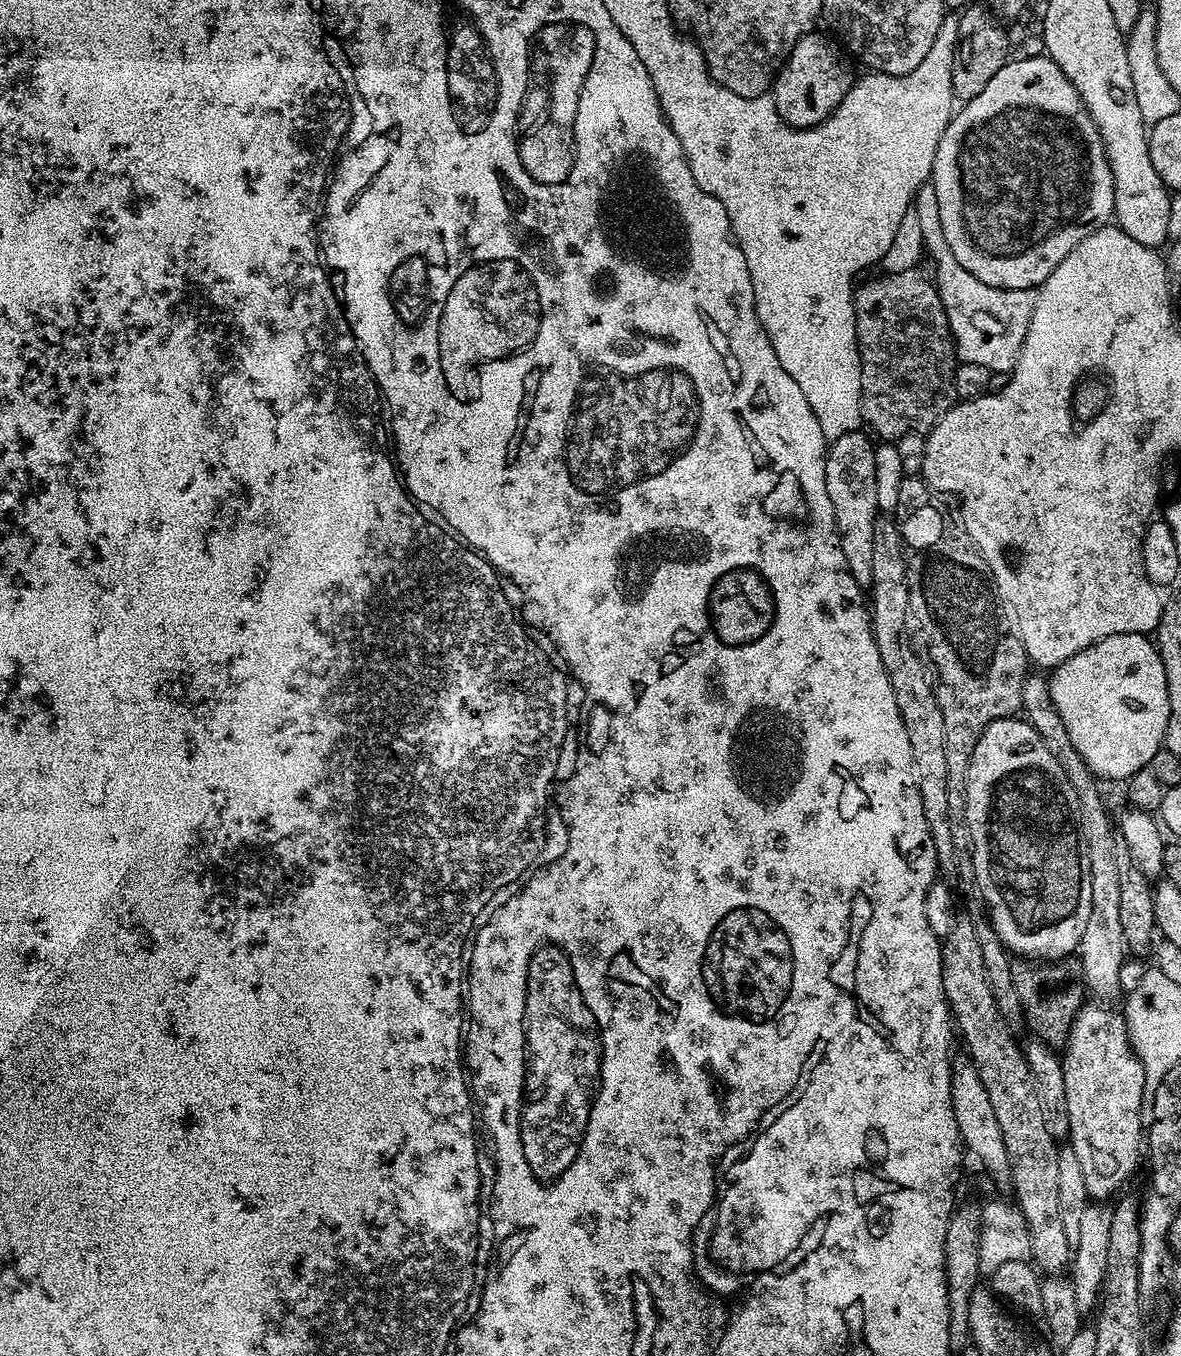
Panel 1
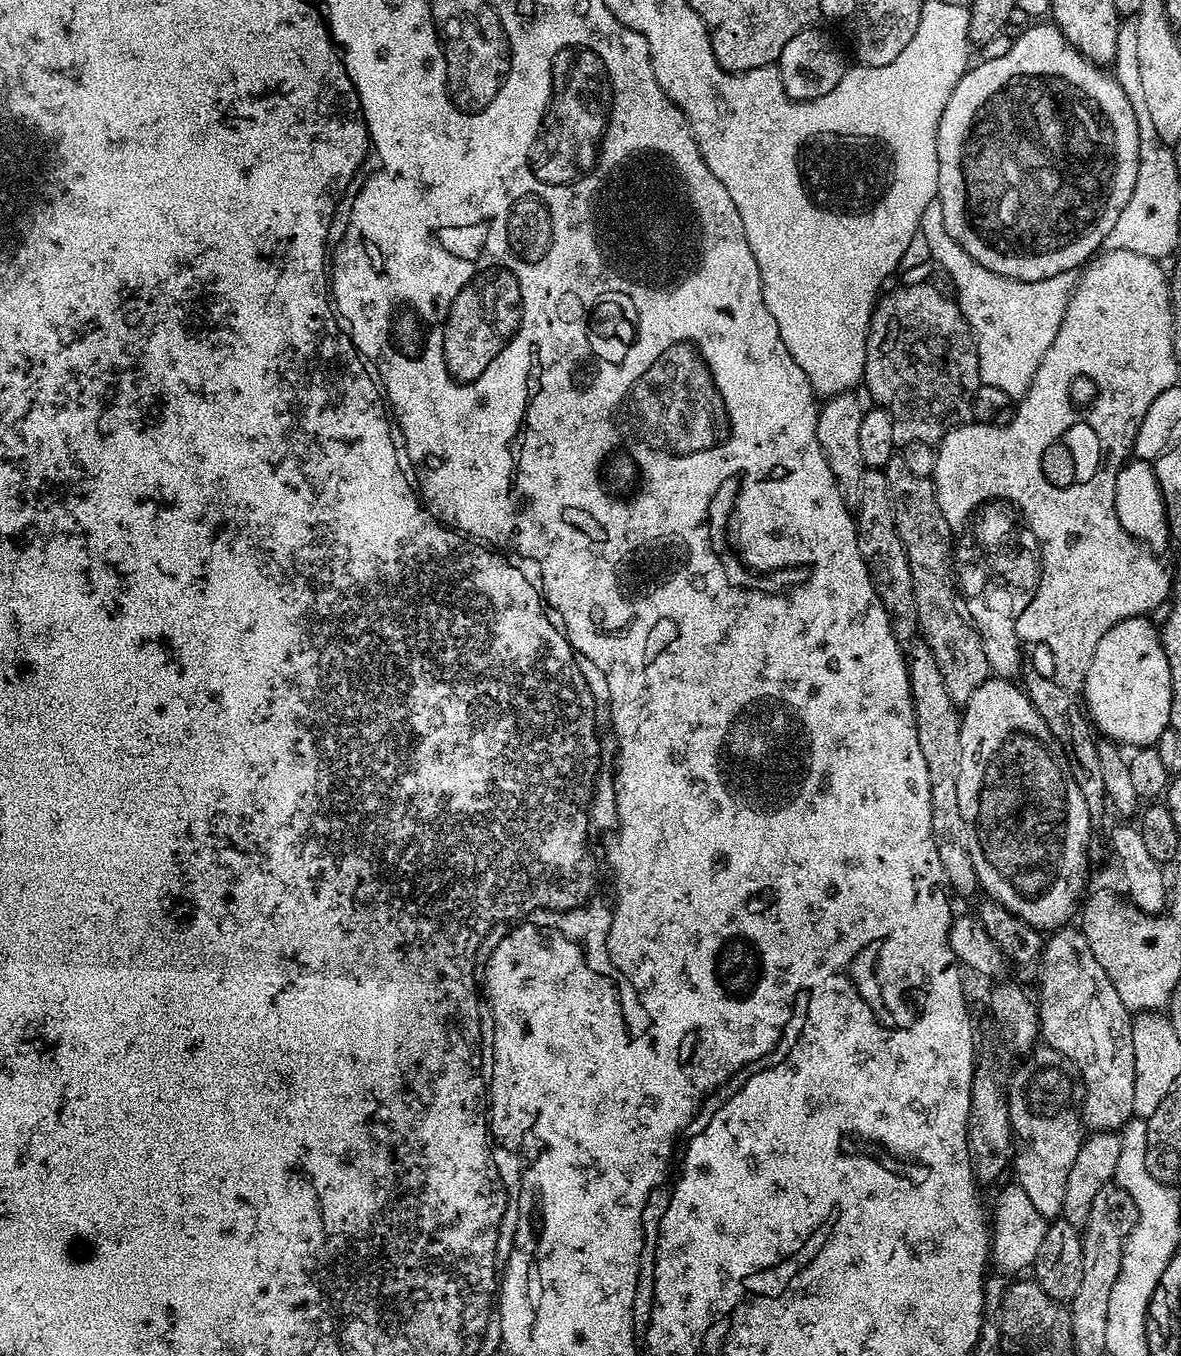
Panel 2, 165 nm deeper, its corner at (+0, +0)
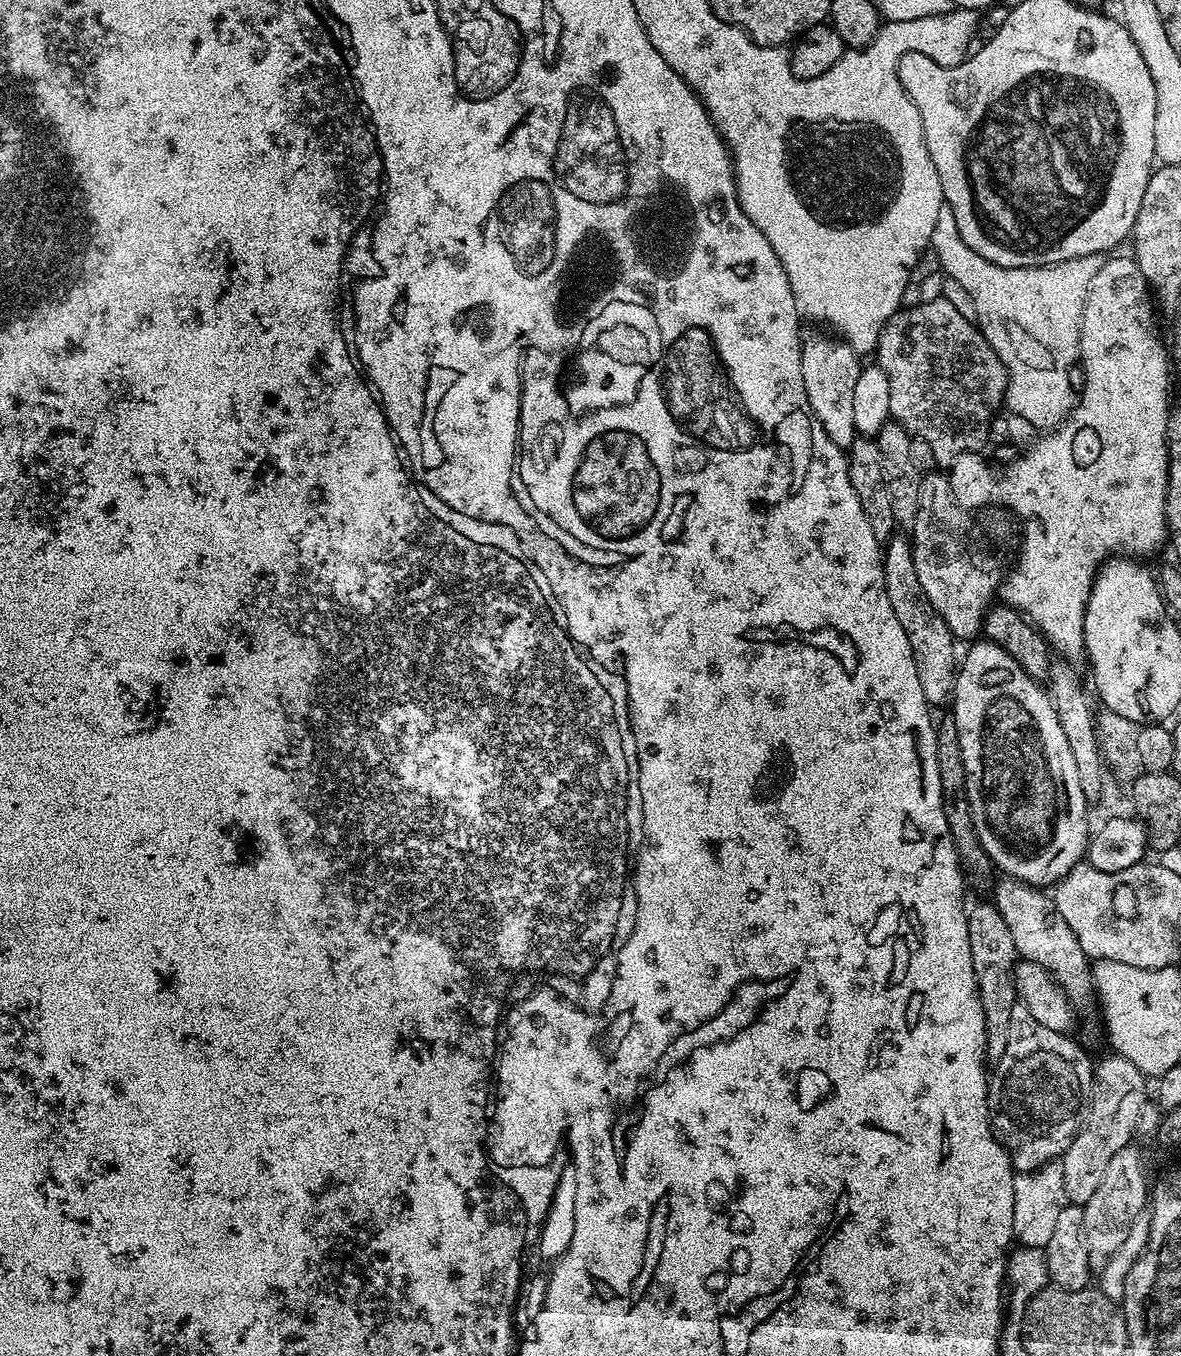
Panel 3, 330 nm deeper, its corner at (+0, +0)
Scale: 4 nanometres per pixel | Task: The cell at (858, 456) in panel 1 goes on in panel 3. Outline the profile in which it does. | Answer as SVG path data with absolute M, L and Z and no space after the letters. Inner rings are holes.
M812 336L801 343L802 382L806 386L806 398L814 418L822 422L822 430L826 430L830 442L846 450L858 439L854 426L854 385L858 383L862 361L858 353L843 340L831 339Z

